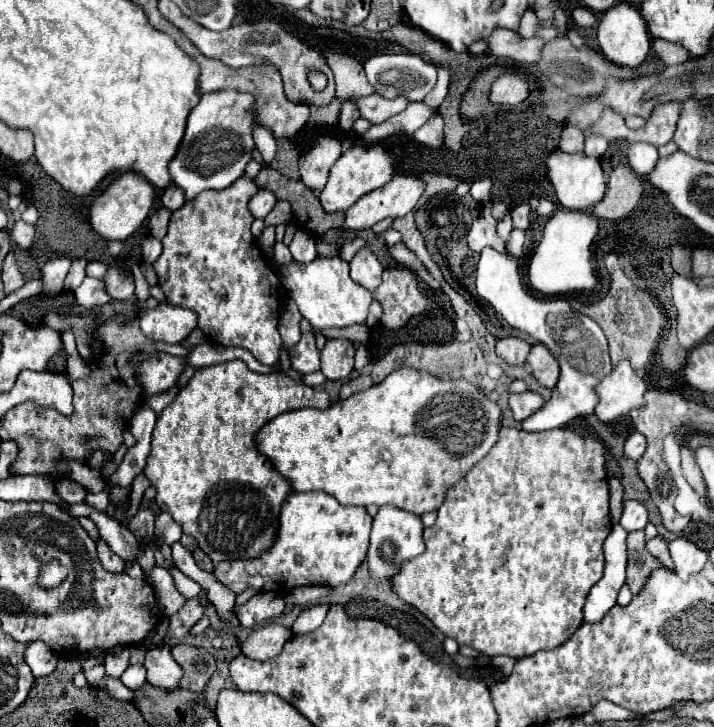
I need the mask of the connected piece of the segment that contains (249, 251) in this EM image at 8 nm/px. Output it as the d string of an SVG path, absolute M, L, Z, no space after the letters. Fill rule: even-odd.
M249 177L237 179L223 191L203 191L199 199L185 203L181 209L173 211L169 231L163 237L163 253L153 263L157 273L157 283L165 293L167 303L185 307L197 315L199 329L215 343L243 347L253 353L253 357L263 365L273 365L281 355L281 337L277 331L277 317L281 313L281 297L287 295L279 281L277 271L263 259L253 235L253 217L247 209L247 201L257 193L257 187Z

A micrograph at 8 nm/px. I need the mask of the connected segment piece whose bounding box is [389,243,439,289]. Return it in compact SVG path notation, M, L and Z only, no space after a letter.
M397 243L397 245L393 245L389 251L391 251L391 255L393 255L393 259L395 259L397 263L401 263L403 267L411 269L413 273L417 273L431 289L437 289L437 287L439 287L439 283L431 277L431 273L427 271L427 267L417 259L417 255L415 255L407 245Z

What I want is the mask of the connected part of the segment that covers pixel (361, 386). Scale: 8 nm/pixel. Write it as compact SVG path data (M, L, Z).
M359 375L359 377L353 377L353 379L349 379L343 387L341 387L341 399L347 399L347 397L351 397L353 393L359 393L359 391L365 391L365 389L369 389L373 383L371 383L371 377L367 377L367 375Z

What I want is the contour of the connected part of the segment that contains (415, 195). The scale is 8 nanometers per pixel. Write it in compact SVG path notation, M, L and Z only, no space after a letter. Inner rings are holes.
M397 173L387 185L363 195L345 211L347 229L371 229L377 221L407 215L425 191L425 183L415 175Z

